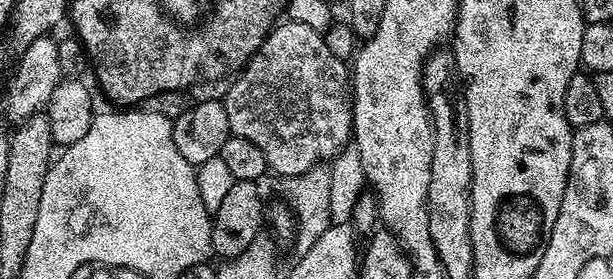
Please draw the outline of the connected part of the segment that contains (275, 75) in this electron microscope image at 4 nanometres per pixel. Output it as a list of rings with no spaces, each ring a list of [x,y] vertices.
[[[280,21],[239,71],[222,100],[232,135],[249,140],[249,144],[265,155],[268,167],[283,178],[301,176],[301,172],[309,172],[309,168],[330,163],[346,150],[353,138],[349,66],[331,51],[330,44],[323,38],[326,37],[320,31],[308,28],[306,24]]]

